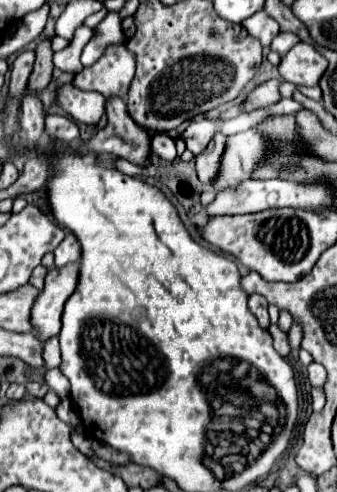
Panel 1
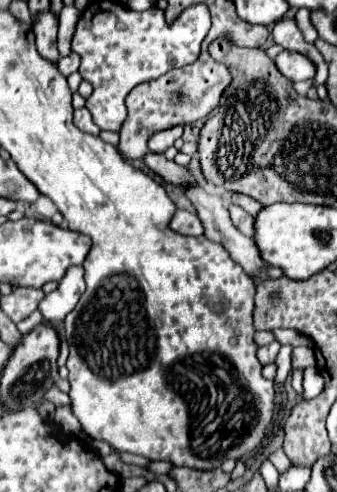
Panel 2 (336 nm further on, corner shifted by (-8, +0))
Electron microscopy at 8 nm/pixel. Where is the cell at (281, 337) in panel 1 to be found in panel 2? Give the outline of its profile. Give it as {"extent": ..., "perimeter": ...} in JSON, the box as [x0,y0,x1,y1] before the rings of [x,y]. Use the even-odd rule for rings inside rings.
{"extent":[256,341,280,365],"perimeter":[[[272,341],[272,343],[264,345],[264,347],[258,347],[256,355],[258,355],[258,359],[260,359],[262,365],[268,365],[268,363],[274,363],[274,359],[278,355],[278,349],[280,349],[280,343]]]}

